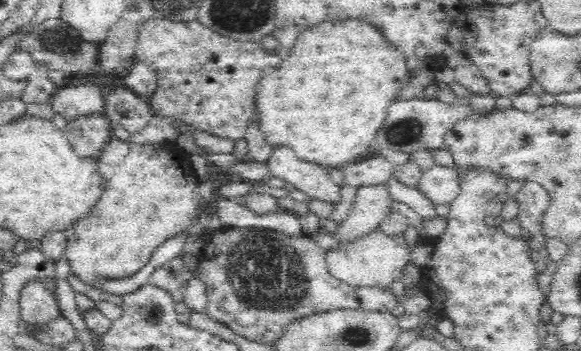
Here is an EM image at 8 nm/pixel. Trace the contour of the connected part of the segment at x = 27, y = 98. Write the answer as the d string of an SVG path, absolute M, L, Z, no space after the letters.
M35 60L34 70L26 77L25 89L20 95L25 103L47 103L59 89L60 86L49 79L49 70L45 63Z

